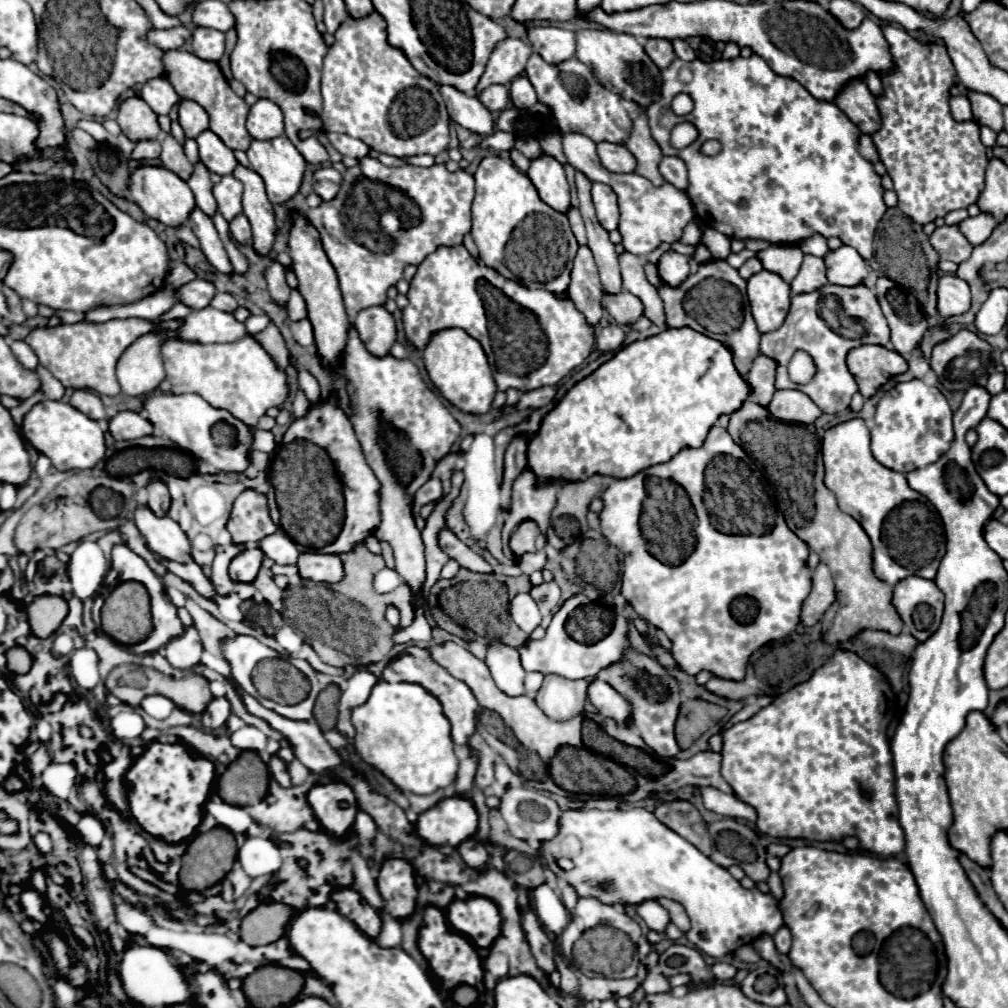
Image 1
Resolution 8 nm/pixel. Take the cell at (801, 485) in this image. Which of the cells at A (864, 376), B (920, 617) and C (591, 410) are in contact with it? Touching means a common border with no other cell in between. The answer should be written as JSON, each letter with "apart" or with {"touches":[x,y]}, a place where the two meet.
{"A":"apart","B":{"touches":[897,611]},"C":{"touches":[738,409]}}

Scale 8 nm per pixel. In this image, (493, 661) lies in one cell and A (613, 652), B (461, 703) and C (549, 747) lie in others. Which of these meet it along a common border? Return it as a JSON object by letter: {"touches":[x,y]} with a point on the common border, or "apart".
{"A":{"touches":[520,660]},"B":"apart","C":{"touches":[498,686]}}

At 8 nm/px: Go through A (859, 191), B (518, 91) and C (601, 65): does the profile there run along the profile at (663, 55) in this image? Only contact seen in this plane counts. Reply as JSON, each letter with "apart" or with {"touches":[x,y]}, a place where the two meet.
{"A":{"touches":[669,65]},"B":"apart","C":{"touches":[650,57]}}

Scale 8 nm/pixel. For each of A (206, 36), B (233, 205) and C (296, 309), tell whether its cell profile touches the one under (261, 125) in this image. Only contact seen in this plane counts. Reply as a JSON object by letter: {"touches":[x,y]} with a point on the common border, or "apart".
{"A":"apart","B":"apart","C":"apart"}

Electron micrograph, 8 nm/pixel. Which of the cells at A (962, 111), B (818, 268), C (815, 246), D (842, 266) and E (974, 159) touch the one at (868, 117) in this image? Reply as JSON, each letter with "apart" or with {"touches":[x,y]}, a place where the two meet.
{"A":"apart","B":"apart","C":"apart","D":"apart","E":{"touches":[879,114]}}

